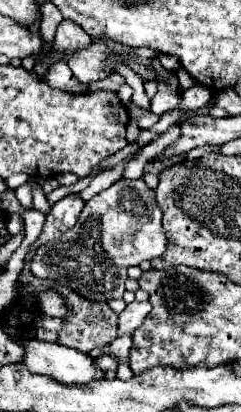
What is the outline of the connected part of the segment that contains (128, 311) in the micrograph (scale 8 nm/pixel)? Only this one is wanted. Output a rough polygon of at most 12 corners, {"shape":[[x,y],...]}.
{"shape":[[133,301],[119,313],[117,333],[131,335],[151,305]]}

